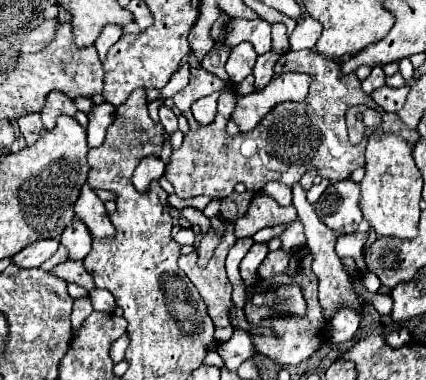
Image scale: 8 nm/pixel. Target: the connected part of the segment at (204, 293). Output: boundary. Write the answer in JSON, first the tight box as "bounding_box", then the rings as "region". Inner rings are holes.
{"bounding_box":[179,214,235,343],"region":[[[220,214],[218,218],[226,223],[227,228],[225,229],[225,233],[223,233],[223,237],[221,237],[221,243],[215,247],[213,257],[209,259],[207,267],[205,267],[205,269],[198,267],[195,263],[196,251],[194,250],[190,254],[179,257],[179,269],[185,271],[189,281],[197,287],[199,295],[201,295],[203,301],[207,303],[207,313],[211,315],[211,319],[213,319],[213,323],[215,323],[215,341],[217,341],[217,343],[225,343],[225,341],[229,341],[231,335],[233,335],[233,325],[231,325],[231,321],[229,321],[229,311],[231,311],[231,307],[233,307],[233,303],[231,303],[231,283],[229,283],[229,279],[227,279],[227,275],[225,275],[225,257],[227,257],[229,247],[235,243],[235,235],[233,221],[228,220],[222,214]]]}

